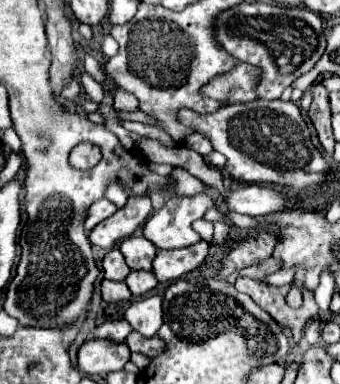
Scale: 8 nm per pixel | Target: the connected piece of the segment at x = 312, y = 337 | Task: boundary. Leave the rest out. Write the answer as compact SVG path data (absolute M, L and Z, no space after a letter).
M319 318L311 319L305 328L304 337L306 341L311 344L317 344L321 339L321 327L323 322Z

